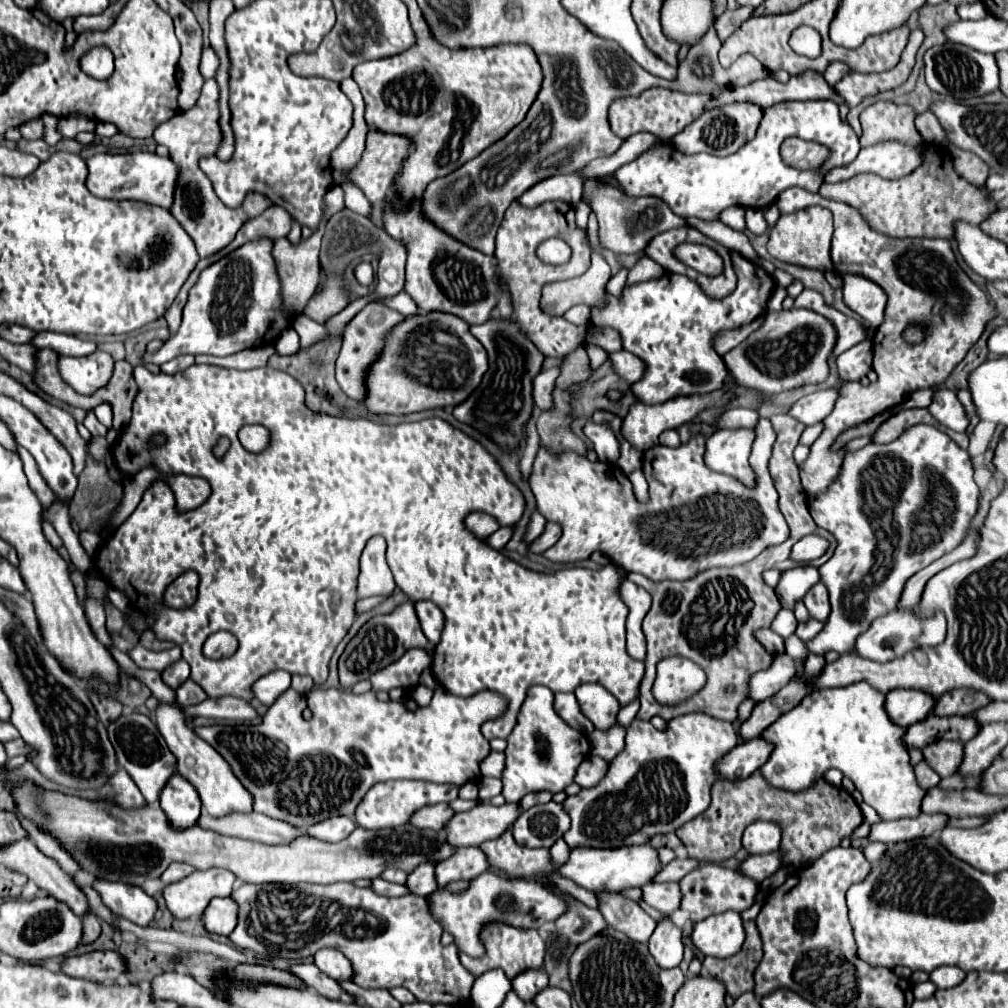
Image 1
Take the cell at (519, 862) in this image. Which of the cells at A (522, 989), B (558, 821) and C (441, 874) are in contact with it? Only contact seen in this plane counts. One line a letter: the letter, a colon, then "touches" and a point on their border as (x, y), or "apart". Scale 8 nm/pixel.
A: apart
B: touches (526, 845)
C: touches (485, 857)

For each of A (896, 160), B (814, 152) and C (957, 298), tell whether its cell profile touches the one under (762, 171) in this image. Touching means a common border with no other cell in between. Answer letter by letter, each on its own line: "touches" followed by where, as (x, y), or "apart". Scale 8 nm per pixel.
A: touches (841, 164)
B: touches (804, 140)
C: touches (795, 187)

